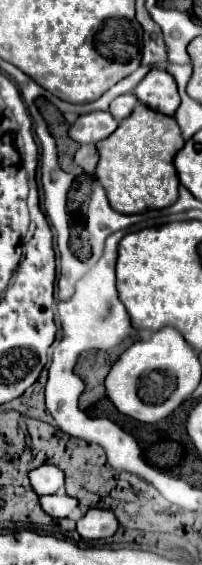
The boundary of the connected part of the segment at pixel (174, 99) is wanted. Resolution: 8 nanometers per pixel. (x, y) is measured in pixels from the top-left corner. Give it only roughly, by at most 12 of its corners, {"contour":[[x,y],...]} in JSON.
{"contour":[[152,67],[136,97],[164,115],[180,105],[176,81]]}

